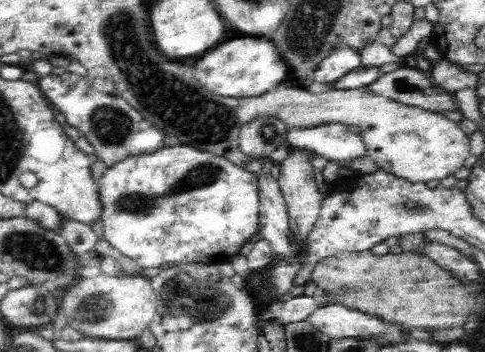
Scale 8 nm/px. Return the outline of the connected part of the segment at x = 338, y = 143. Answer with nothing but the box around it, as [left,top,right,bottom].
[284,123,367,162]

